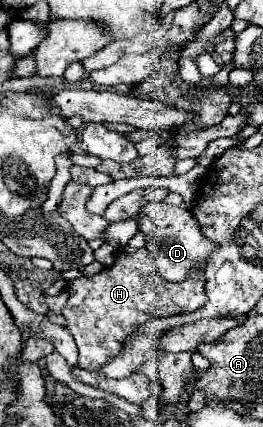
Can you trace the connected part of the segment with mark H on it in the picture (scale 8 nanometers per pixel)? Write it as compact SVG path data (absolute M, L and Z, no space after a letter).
M126 246L116 254L116 262L90 278L76 278L70 282L72 296L68 298L62 316L66 318L66 328L74 336L80 358L78 364L84 370L100 370L108 358L120 352L120 346L148 318L162 318L174 314L194 312L206 302L204 294L204 274L190 274L184 282L168 282L156 276L148 250Z

